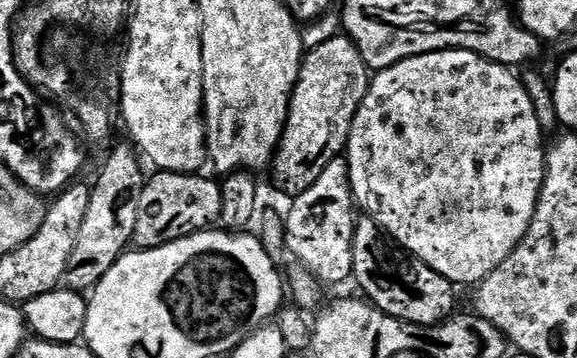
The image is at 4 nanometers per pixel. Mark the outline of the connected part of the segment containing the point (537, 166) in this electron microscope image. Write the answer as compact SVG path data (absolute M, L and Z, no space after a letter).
M439 49L433 53L402 59L388 69L379 70L369 80L368 90L358 107L348 136L346 146L348 183L355 204L361 210L364 208L363 212L371 217L400 248L422 259L422 263L434 267L438 275L450 279L453 285L475 287L489 277L516 250L534 219L546 168L546 153L542 145L540 149L540 139L542 139L542 132L534 105L523 87L521 78L509 66L487 61L485 57L479 57L468 49Z

